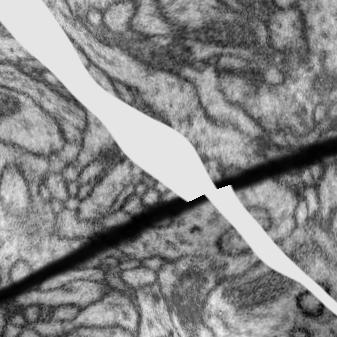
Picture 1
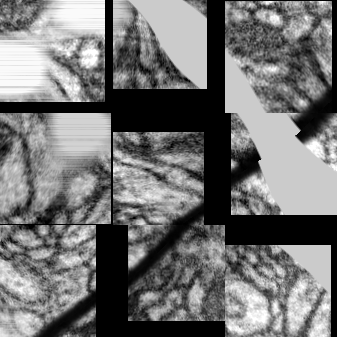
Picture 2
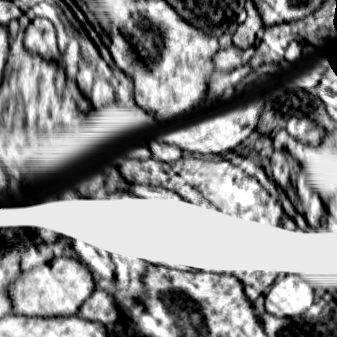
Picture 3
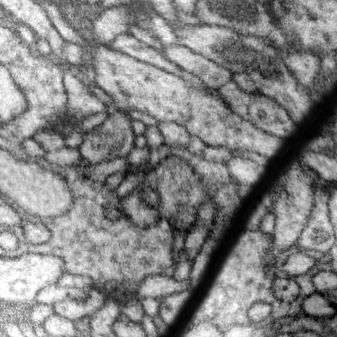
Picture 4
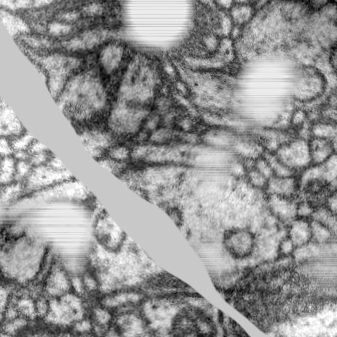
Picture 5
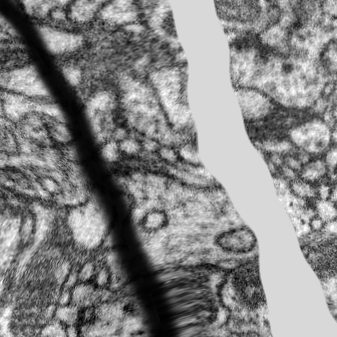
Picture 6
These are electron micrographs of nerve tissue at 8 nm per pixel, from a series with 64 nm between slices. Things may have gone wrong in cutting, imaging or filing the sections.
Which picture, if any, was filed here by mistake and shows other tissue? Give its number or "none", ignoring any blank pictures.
3

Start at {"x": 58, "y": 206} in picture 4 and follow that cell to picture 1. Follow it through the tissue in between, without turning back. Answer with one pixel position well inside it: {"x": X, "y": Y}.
{"x": 13, "y": 187}

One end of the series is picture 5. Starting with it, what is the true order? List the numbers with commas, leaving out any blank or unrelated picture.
5, 6, 1, 2, 4

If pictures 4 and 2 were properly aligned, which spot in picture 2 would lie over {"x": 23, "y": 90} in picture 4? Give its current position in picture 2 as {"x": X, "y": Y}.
{"x": 26, "y": 178}

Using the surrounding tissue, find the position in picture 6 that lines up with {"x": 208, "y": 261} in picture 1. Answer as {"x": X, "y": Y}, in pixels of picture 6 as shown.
{"x": 214, "y": 255}

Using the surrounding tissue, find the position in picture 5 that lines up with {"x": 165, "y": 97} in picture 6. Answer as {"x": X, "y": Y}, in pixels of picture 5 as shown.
{"x": 186, "y": 95}

